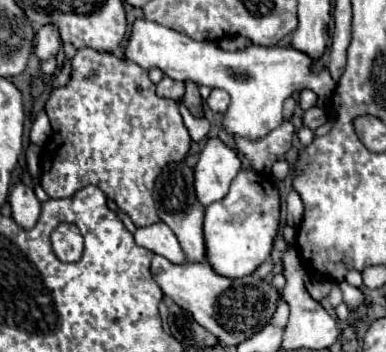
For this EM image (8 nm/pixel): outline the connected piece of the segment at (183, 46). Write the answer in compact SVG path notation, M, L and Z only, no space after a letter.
M135 20L133 36L127 44L125 56L137 62L143 68L161 68L173 80L191 80L195 84L207 84L209 88L223 88L231 96L231 105L223 116L223 128L231 136L243 138L263 138L275 126L283 122L283 102L287 96L295 94L301 88L313 90L319 98L331 96L335 90L335 82L329 70L321 70L319 74L311 72L311 58L303 52L297 52L287 46L249 46L237 52L225 52L217 48L213 42L197 42L189 36L175 32L167 26Z

